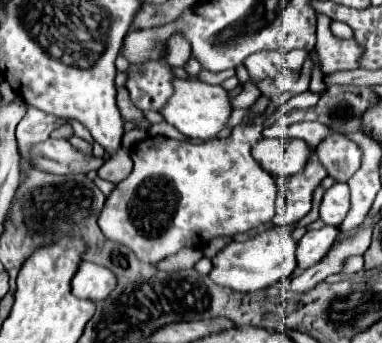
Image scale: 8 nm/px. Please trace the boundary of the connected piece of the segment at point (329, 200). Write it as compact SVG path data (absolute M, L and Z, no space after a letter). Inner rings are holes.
M335 183L325 191L321 203L321 219L327 225L339 227L349 211L349 187L347 183Z

